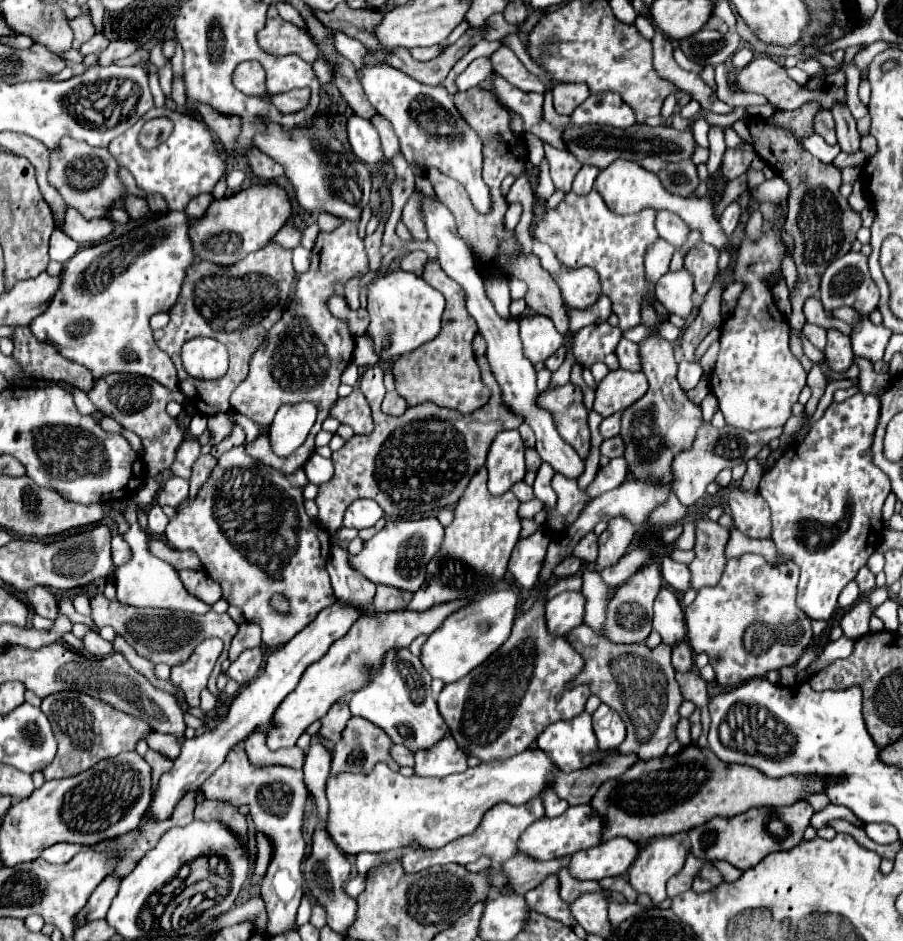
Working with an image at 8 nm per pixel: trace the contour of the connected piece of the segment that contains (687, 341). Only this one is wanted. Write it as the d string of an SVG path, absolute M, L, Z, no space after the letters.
M716 281L712 289L708 291L696 319L684 329L682 335L682 351L688 361L694 361L694 351L700 345L700 341L714 329L722 327L722 313L720 313L720 303L722 303L722 285Z

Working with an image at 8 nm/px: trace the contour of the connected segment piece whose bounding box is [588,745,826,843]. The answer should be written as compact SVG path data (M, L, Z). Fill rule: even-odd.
M686 745L676 755L636 761L620 777L602 783L588 805L602 817L602 843L614 837L626 837L640 843L690 831L692 827L714 819L714 815L730 819L754 807L794 805L824 789L826 781L822 775L786 775L774 779L750 765L724 763L708 747Z

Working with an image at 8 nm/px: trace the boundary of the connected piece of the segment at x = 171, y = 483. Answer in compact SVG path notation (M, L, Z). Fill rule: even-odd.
M170 477L158 491L158 505L170 505L178 507L184 499L188 499L188 481L182 477Z

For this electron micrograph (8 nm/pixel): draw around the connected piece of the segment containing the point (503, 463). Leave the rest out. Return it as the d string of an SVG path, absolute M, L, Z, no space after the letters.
M516 429L502 431L494 437L488 449L486 467L488 467L488 491L492 495L502 495L510 489L510 485L524 479L526 473L524 445Z

